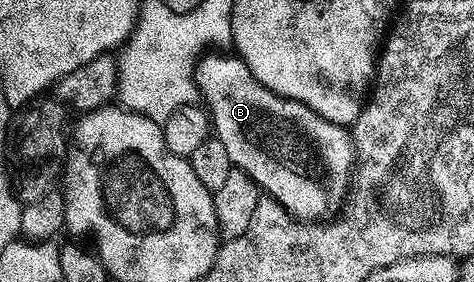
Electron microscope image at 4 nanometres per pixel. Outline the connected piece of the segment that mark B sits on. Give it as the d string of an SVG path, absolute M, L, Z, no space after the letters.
M223 53L203 57L197 63L197 85L200 87L206 109L212 120L214 136L226 147L233 167L246 172L271 201L282 204L293 217L302 220L320 220L331 206L339 207L345 201L353 176L354 155L350 134L345 127L334 124L306 104L295 102L267 90L250 72L240 57L223 58Z

